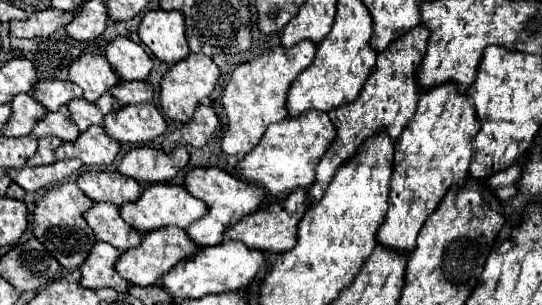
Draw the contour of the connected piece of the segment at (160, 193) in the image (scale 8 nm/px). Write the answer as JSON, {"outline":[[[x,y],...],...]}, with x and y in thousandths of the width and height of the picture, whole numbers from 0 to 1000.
{"outline":[[[306,597],[273,610],[251,662],[221,675],[225,715],[229,715],[244,748],[251,748],[258,767],[273,767],[273,761],[280,761],[280,754],[288,754],[288,748],[303,748],[303,741],[347,748],[354,728],[369,721],[380,695],[384,695],[384,675],[380,675],[373,656],[358,649],[351,630],[343,630],[339,610],[306,603]]]}

